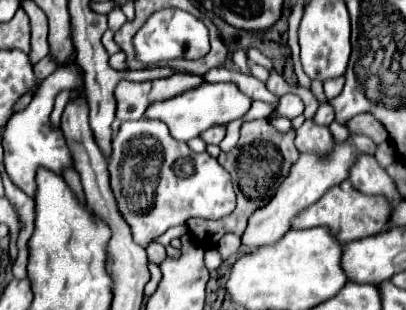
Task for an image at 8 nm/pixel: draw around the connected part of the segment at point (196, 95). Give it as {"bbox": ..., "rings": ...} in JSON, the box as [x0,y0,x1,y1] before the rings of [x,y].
{"bbox":[146,82,252,142],"rings":[[[204,82],[194,90],[178,94],[176,98],[170,98],[164,102],[154,102],[146,110],[146,116],[162,120],[168,126],[172,138],[188,142],[190,138],[200,136],[200,132],[204,132],[216,124],[226,126],[232,120],[244,118],[244,114],[250,110],[250,106],[252,106],[252,98],[246,96],[234,82],[220,82],[220,84]]]}

